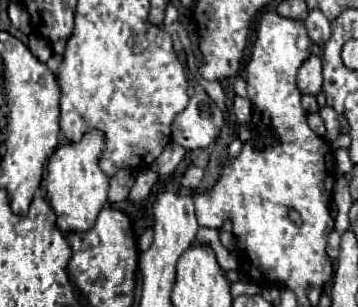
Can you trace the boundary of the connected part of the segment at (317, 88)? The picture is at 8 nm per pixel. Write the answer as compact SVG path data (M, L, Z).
M311 55L297 73L297 87L303 95L317 95L321 93L323 77L321 77L321 59Z

